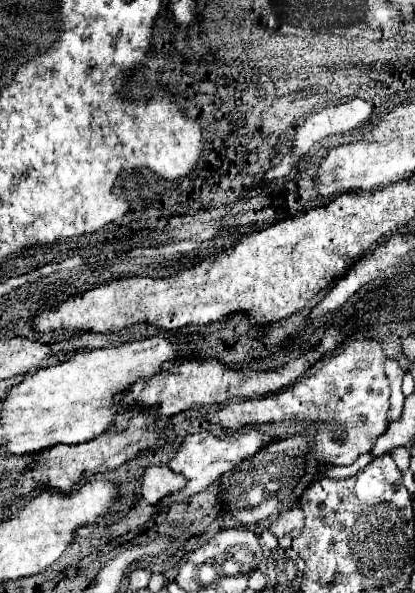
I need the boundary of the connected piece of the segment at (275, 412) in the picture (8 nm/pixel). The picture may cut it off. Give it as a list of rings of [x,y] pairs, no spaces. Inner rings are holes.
[[[373,339],[353,341],[337,355],[317,361],[295,383],[265,397],[245,399],[225,405],[213,415],[213,423],[227,431],[237,431],[249,423],[303,419],[317,423],[317,437],[311,443],[313,455],[323,463],[351,465],[361,453],[371,451],[375,439],[387,429],[389,381],[385,377],[385,353]]]

